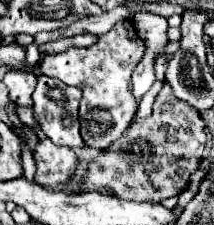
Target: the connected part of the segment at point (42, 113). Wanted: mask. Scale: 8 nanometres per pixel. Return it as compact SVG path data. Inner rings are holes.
M44 75L38 77L38 85L32 93L34 119L52 143L66 145L70 149L84 147L84 141L80 135L80 123L78 123L80 97L82 97L82 91L78 87L64 85L62 81L52 77L44 77ZM52 87L62 89L64 97L60 101L52 101L46 95L48 89Z

